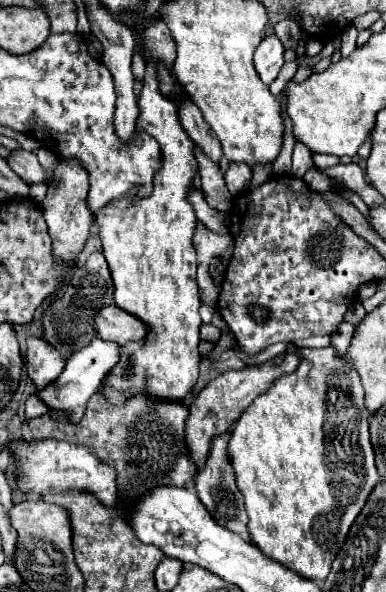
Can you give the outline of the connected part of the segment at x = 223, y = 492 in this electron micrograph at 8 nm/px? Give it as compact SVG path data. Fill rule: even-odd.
M228 430L228 434L222 434L220 438L212 440L212 450L208 452L208 458L206 458L204 466L196 474L196 492L198 492L200 502L206 506L206 510L212 514L212 518L220 526L240 534L244 540L250 540L248 528L246 528L248 514L246 514L246 508L244 508L244 496L240 494L240 490L236 486L234 470L232 470L232 464L230 464L230 458L228 458L230 434L232 434L232 430Z

